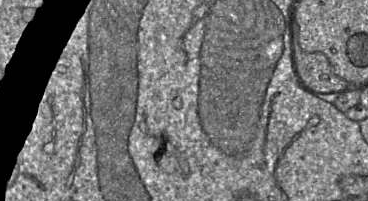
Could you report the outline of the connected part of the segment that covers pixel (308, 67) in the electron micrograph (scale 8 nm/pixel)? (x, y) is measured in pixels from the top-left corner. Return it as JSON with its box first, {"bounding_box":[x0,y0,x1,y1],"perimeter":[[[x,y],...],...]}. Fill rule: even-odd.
{"bounding_box":[294,29,352,93],"perimeter":[[[298,29],[294,35],[295,71],[307,89],[319,93],[333,93],[348,89],[352,83],[336,75],[328,58],[321,52],[307,52],[298,43]]]}

